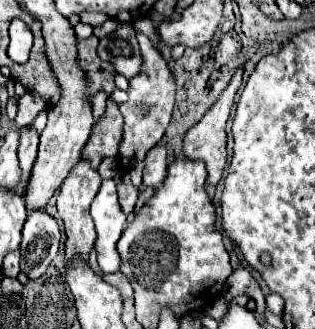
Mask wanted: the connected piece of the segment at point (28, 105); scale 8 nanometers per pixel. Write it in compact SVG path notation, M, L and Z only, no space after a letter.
M26 91L18 99L18 115L16 115L16 125L24 127L30 125L40 111L44 111L48 105L42 101L42 97L34 95L34 91Z

